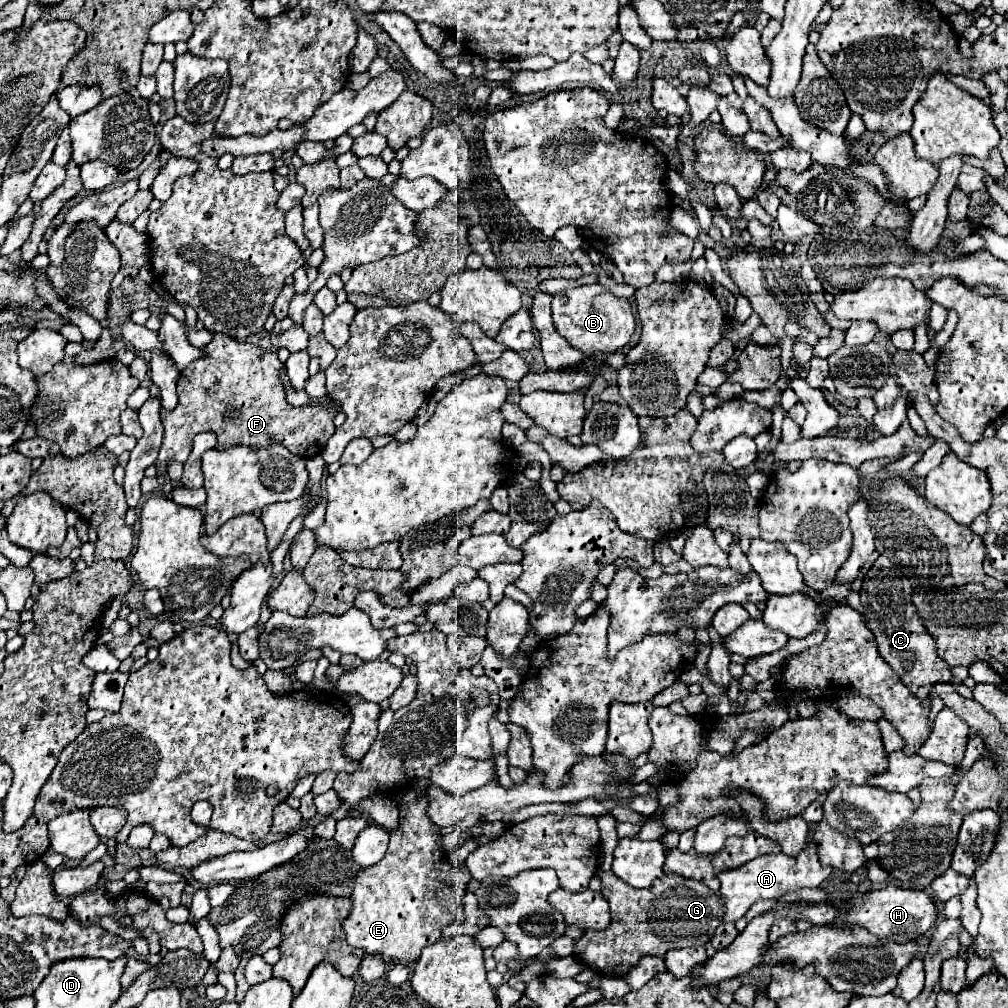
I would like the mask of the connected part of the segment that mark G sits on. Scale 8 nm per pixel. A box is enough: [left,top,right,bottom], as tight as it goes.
[574,872,722,976]

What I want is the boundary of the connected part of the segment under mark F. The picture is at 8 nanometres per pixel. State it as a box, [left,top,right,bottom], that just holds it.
[158,334,334,476]

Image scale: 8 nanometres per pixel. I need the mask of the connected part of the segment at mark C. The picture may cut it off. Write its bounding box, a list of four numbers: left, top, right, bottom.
[860,554,952,696]

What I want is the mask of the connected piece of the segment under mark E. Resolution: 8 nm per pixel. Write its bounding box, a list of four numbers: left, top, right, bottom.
[342,788,472,962]

